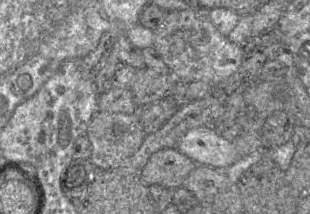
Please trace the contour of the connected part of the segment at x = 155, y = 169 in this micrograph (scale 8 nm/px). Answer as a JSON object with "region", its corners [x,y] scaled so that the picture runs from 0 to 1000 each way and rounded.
{"region":[[[568,687],[494,715],[448,818],[474,869],[516,864],[545,883],[587,874],[597,836],[635,766]]]}

